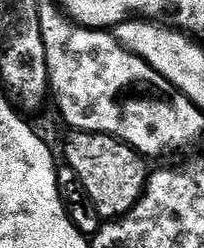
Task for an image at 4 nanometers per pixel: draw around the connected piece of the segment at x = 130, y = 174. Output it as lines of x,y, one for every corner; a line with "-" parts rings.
75,130
70,134
74,135
70,135
66,139
65,166
76,169
76,177
80,177
80,181
84,181
84,189
94,206
98,208
99,216
103,220
109,221
125,215
127,211
131,211
138,204
138,199
142,196
143,191
146,190
147,160
124,141
120,141
111,135
105,135
100,131

